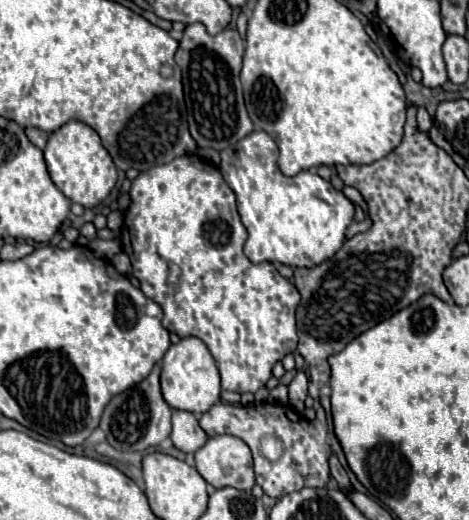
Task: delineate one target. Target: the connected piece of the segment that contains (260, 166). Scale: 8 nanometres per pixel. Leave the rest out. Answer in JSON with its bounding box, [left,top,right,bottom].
[220,131,354,267]

